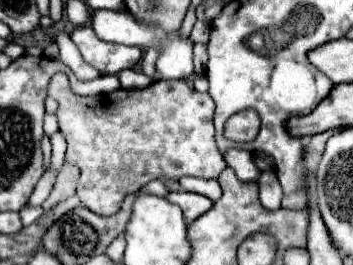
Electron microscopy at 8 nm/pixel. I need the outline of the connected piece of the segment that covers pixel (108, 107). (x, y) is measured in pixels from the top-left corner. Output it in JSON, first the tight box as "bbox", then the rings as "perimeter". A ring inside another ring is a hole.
{"bbox":[48,74,226,216],"perimeter":[[[56,74],[50,80],[48,96],[58,100],[58,124],[60,132],[68,142],[66,160],[74,162],[80,168],[80,180],[76,194],[86,208],[100,216],[110,216],[118,212],[126,194],[140,190],[150,180],[165,176],[178,181],[182,176],[200,176],[200,178],[218,178],[226,168],[226,162],[214,142],[214,102],[208,94],[192,90],[184,80],[174,82],[154,82],[142,90],[116,90],[114,94],[100,96],[78,96],[72,92],[66,74]]]}

